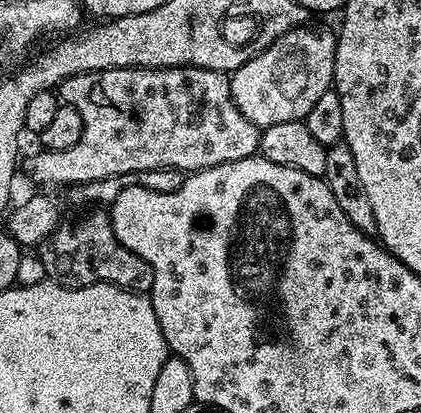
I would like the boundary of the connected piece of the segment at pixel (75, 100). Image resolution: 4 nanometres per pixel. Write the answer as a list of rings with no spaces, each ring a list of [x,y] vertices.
[[[184,65],[181,69],[105,69],[99,73],[81,73],[75,77],[66,77],[62,80],[60,97],[65,104],[71,105],[80,115],[82,134],[76,144],[64,151],[59,153],[38,151],[38,154],[31,159],[26,173],[38,185],[75,185],[75,187],[81,187],[91,185],[93,181],[107,181],[113,177],[125,178],[126,173],[140,175],[144,171],[152,171],[153,169],[181,169],[187,174],[192,174],[197,173],[199,169],[216,167],[220,163],[252,157],[258,153],[259,126],[252,124],[248,119],[244,119],[244,115],[240,115],[240,111],[230,94],[229,76],[211,69],[197,69]]]

